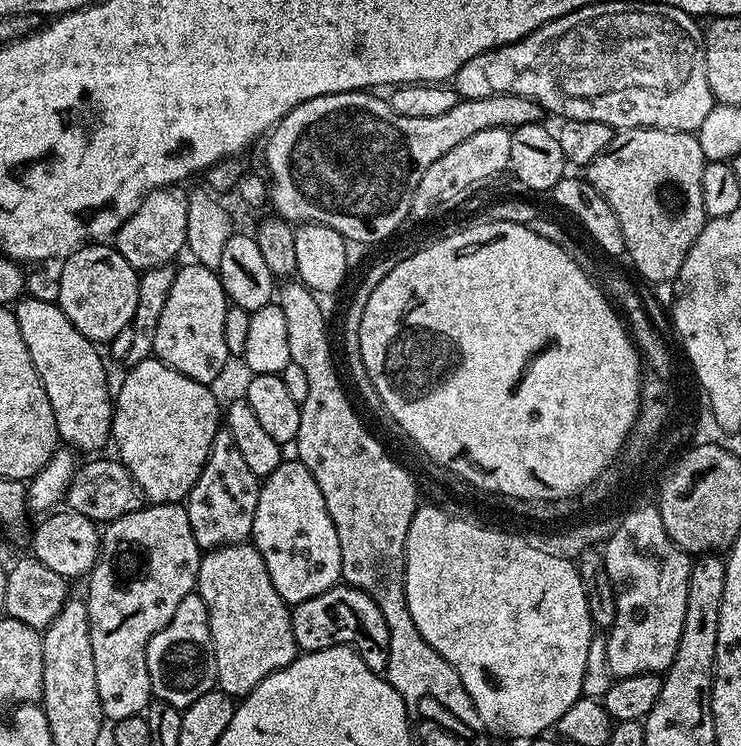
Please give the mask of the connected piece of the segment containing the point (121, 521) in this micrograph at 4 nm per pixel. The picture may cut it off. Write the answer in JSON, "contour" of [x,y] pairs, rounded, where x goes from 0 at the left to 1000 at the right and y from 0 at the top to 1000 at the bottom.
{"contour":[[[201,674],[159,693],[139,709],[135,747],[116,777],[116,808],[121,828],[121,866],[127,866],[127,914],[132,914],[132,941],[142,966],[155,968],[198,956],[200,945],[208,937],[202,898],[197,893],[200,862],[213,845],[232,832],[240,807],[263,790],[271,744],[267,727],[262,727],[262,710],[256,710],[254,682],[247,674]]]}

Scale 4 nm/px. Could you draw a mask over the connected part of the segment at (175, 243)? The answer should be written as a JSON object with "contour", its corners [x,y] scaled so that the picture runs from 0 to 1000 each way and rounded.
{"contour":[[[232,248],[200,257],[186,282],[157,311],[154,331],[185,365],[223,358],[243,335],[246,338],[250,334],[254,316],[251,299],[255,286],[255,256],[247,252],[244,248]]]}

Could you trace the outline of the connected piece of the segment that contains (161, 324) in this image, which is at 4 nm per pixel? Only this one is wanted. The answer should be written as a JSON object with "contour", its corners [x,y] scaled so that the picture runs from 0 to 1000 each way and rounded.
{"contour":[[[269,351],[258,353],[250,359],[238,359],[235,383],[229,383],[229,399],[224,399],[219,426],[213,426],[213,448],[208,448],[205,469],[209,481],[251,501],[251,507],[262,507],[286,517],[310,487],[305,448],[300,448],[310,403],[296,369],[287,361]]]}

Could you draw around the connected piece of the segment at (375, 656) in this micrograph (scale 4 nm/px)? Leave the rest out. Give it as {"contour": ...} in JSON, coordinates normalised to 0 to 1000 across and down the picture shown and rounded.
{"contour":[[[460,780],[398,811],[393,823],[401,870],[410,874],[428,874],[436,869],[474,871],[502,902],[517,903],[521,898],[526,882],[526,845],[521,845],[521,828],[516,828],[516,818],[510,818],[505,802],[489,791]]]}

